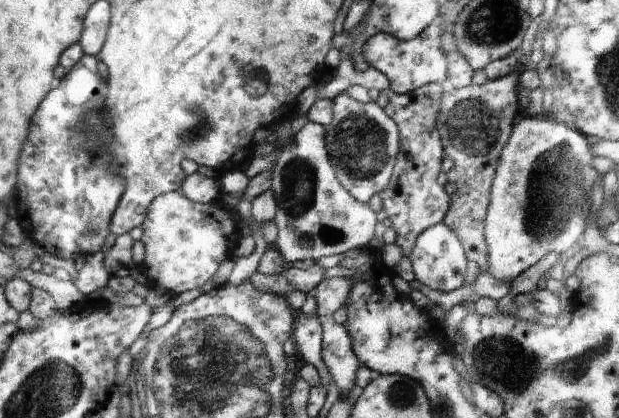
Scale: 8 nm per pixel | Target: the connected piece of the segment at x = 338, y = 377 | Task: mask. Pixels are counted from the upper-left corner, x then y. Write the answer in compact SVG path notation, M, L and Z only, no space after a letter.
M317 316L322 325L321 356L341 397L356 385L356 373L361 365L353 350L352 340L345 324L338 324L333 316Z

